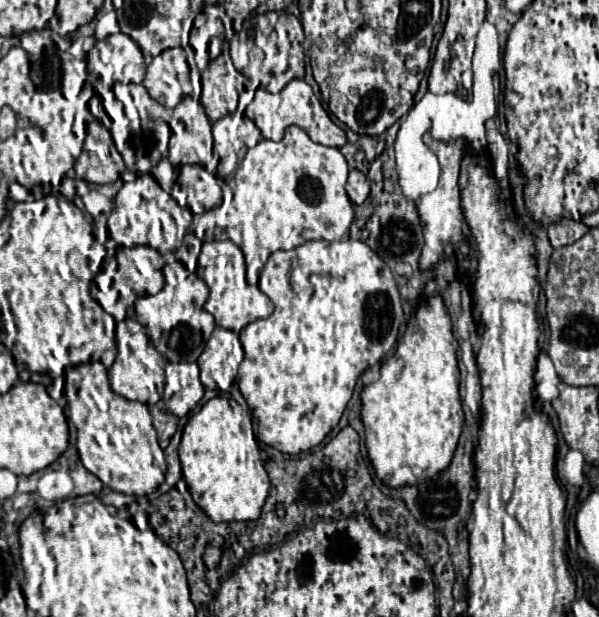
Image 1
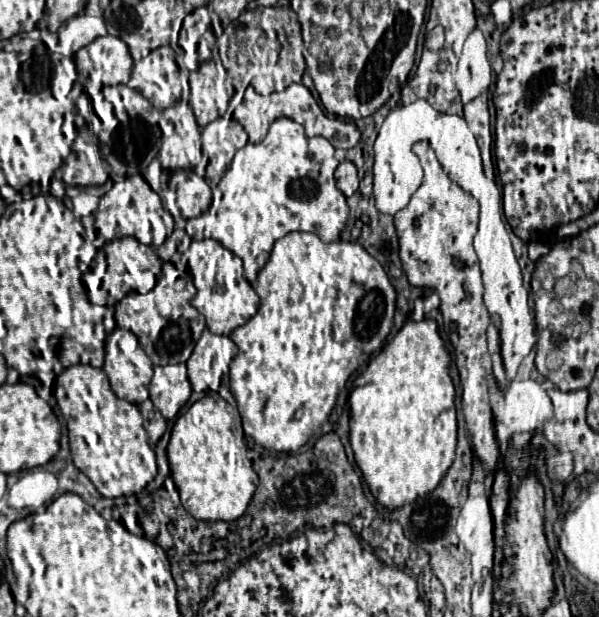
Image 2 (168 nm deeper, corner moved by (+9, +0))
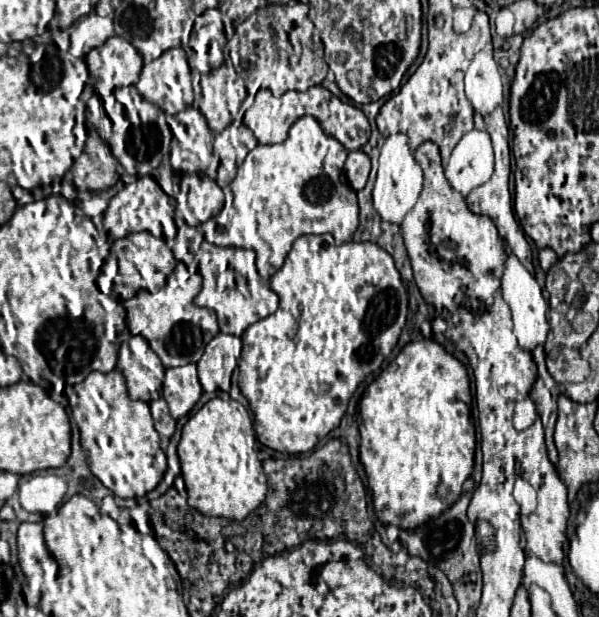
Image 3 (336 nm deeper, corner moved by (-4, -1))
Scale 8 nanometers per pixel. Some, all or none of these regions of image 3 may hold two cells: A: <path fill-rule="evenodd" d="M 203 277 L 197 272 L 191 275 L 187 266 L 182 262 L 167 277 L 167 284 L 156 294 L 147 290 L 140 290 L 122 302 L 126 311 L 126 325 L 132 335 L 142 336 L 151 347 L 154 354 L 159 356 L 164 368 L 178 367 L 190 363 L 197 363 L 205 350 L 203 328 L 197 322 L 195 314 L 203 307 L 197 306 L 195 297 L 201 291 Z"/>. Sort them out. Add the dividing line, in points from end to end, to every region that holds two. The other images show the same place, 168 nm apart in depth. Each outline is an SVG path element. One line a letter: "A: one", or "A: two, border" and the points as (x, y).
A: one

